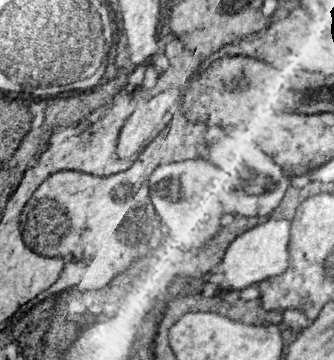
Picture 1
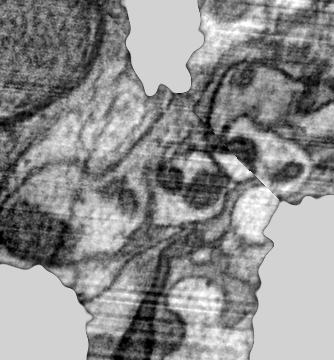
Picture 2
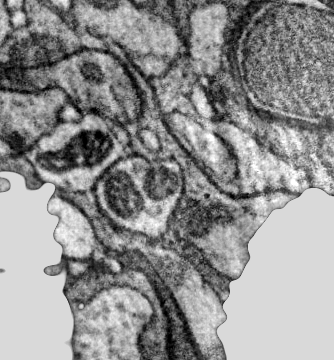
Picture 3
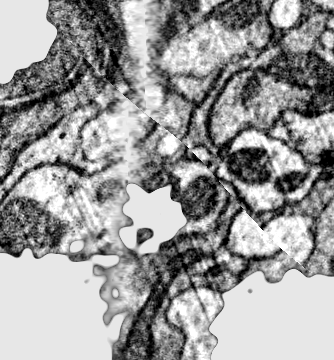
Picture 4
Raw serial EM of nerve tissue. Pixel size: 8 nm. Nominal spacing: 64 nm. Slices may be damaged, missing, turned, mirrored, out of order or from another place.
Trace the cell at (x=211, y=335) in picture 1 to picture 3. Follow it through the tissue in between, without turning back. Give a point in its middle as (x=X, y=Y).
(x=95, y=339)

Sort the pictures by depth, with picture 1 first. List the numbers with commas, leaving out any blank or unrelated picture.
1, 3, 4, 2

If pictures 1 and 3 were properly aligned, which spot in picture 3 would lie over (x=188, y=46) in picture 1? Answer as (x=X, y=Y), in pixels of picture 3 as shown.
(x=161, y=71)

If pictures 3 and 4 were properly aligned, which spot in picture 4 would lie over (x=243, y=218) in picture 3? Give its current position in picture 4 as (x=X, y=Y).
(x=80, y=199)

